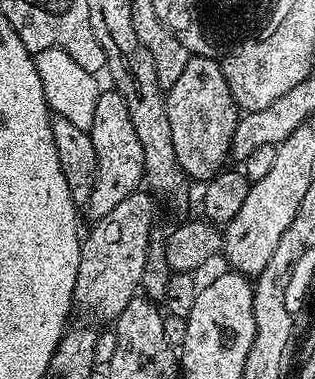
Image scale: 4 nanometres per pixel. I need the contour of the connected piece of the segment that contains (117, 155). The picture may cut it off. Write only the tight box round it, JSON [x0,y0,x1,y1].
[86,90,144,221]

